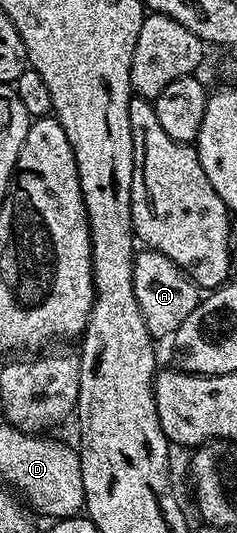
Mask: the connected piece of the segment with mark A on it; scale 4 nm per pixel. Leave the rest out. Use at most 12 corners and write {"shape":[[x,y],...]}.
{"shape":[[162,253],[132,256],[142,321],[171,340],[202,295]]}

